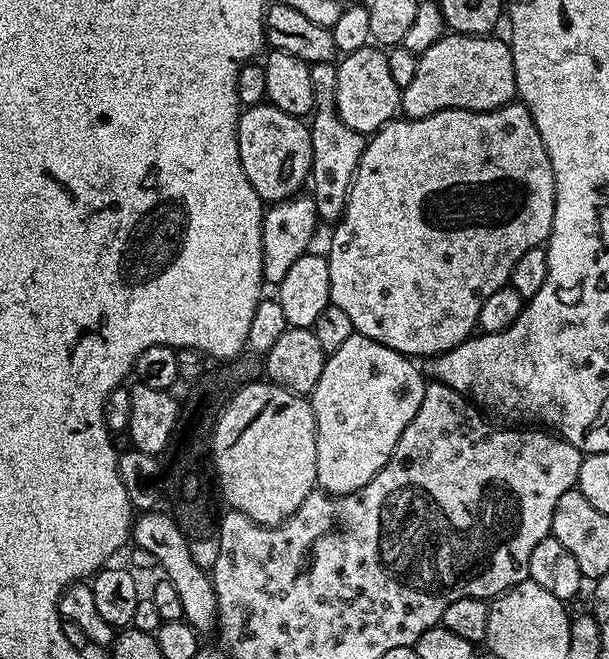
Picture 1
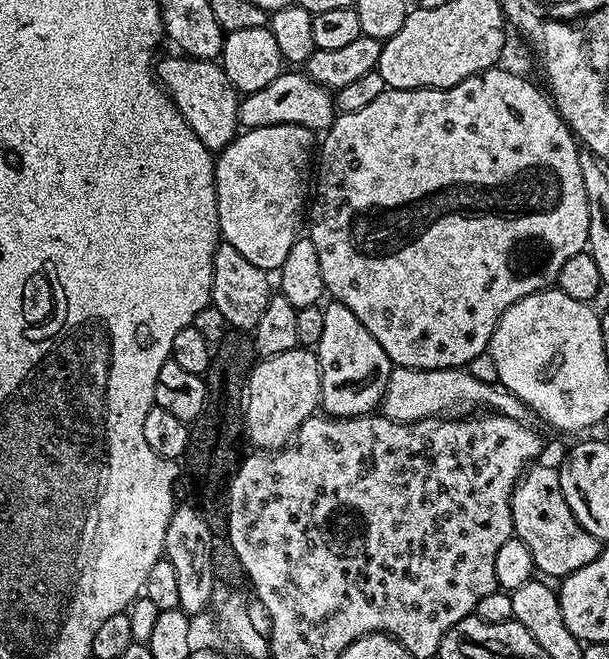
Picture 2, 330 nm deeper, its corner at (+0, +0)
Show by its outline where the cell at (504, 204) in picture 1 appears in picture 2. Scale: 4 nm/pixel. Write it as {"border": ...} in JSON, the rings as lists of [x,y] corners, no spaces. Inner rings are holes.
{"border":[[[504,66],[488,68],[484,72],[476,72],[470,78],[458,82],[453,88],[390,88],[385,87],[374,102],[370,102],[363,110],[354,110],[354,114],[339,113],[332,122],[332,127],[323,133],[324,145],[318,148],[318,163],[314,168],[314,195],[310,200],[310,220],[312,225],[307,225],[307,235],[314,242],[314,250],[318,250],[318,266],[322,266],[322,282],[325,293],[335,303],[354,310],[354,318],[374,334],[374,342],[386,350],[392,359],[393,365],[398,368],[421,368],[422,370],[438,370],[439,368],[464,368],[471,360],[476,360],[480,355],[489,351],[492,335],[502,318],[502,314],[514,302],[526,298],[535,292],[542,292],[545,288],[555,285],[556,278],[562,270],[566,258],[574,258],[574,254],[585,251],[588,247],[588,231],[590,230],[590,206],[586,202],[586,185],[582,183],[582,166],[580,165],[581,149],[578,141],[572,135],[571,128],[564,123],[564,119],[556,112],[556,106],[543,91],[539,92],[530,81],[516,72],[507,72]]]}

